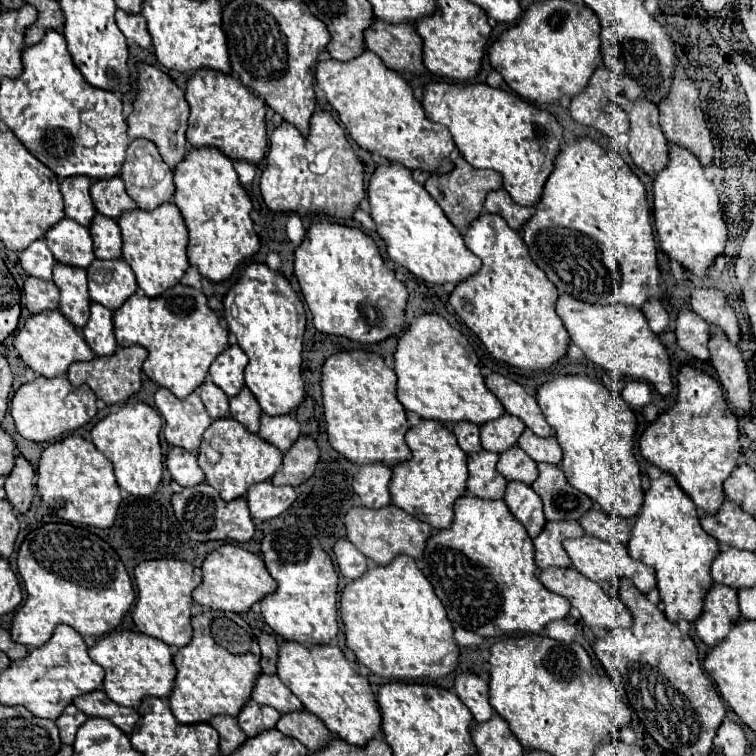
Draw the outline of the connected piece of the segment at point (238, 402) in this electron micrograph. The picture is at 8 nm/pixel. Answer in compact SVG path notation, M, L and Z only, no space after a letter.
M243 387L237 397L231 397L229 405L231 405L231 417L235 421L239 421L241 425L245 425L251 433L259 431L261 407L259 407L257 399L253 397L253 393L247 387Z

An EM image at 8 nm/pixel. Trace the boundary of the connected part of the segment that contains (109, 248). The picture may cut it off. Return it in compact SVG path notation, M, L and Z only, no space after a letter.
M97 213L89 231L97 259L121 259L121 231L115 219Z

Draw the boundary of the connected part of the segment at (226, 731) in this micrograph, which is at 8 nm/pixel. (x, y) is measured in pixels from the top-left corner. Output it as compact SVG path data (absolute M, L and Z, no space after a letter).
M219 715L219 717L213 717L213 721L209 725L215 727L221 737L221 753L223 755L231 755L241 745L241 741L245 741L245 735L243 735L241 727L237 725L235 717Z

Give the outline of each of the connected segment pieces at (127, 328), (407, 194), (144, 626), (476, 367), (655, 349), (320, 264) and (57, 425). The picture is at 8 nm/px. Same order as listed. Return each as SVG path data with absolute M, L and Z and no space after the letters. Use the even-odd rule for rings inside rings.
M175 285L165 295L155 299L145 295L129 297L115 311L113 323L115 337L121 347L141 345L149 351L149 357L143 363L145 375L181 399L201 387L213 359L229 347L229 331L219 325L219 317L209 309L203 291L187 285Z
M397 163L379 165L369 181L369 205L391 261L409 269L417 279L437 285L457 285L481 269L481 259L465 247L459 229L451 225L437 201L413 179L407 167Z
M175 559L143 561L135 567L135 581L137 581L137 603L133 607L133 621L139 627L139 631L149 637L157 637L173 647L189 645L193 637L191 593L201 583L201 577L195 571L195 567L187 561L175 561Z
M427 313L427 315L415 317L409 323L395 351L395 373L399 379L397 395L399 395L401 405L407 411L417 413L421 419L431 419L431 421L441 421L441 423L469 421L475 425L483 425L493 419L499 419L501 413L505 413L501 403L495 399L495 395L485 385L485 377L481 375L481 365L475 355L475 349L465 339L465 335L457 331L455 327L451 327L441 315Z
M561 295L555 309L569 331L571 341L583 349L589 361L613 371L615 375L647 381L659 395L669 395L673 391L669 355L657 335L649 329L647 319L639 309L623 305L589 305L569 295Z
M329 219L311 223L305 241L295 251L295 275L305 303L313 313L313 325L321 333L373 345L407 327L407 287L385 267L377 243L357 227L351 229ZM381 299L387 299L387 305L381 307Z
M65 375L55 379L37 377L33 383L21 385L19 391L13 395L11 413L19 435L35 443L43 443L43 441L53 443L63 435L87 425L97 415L95 401L97 397L87 385L73 387Z

